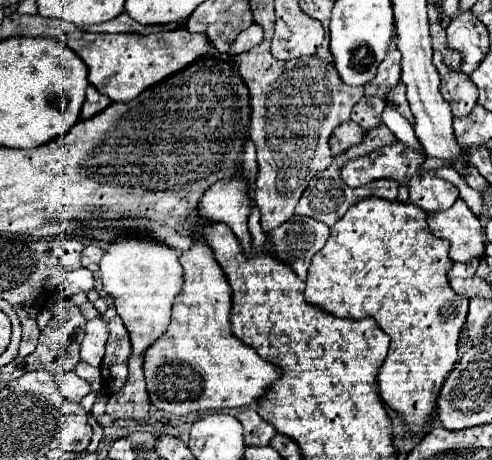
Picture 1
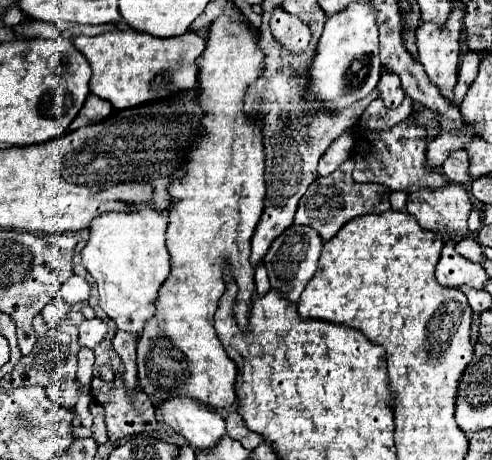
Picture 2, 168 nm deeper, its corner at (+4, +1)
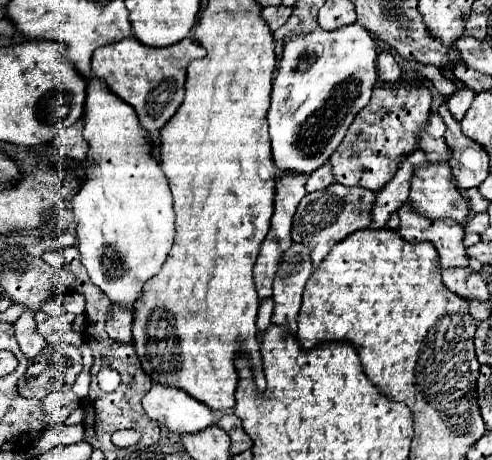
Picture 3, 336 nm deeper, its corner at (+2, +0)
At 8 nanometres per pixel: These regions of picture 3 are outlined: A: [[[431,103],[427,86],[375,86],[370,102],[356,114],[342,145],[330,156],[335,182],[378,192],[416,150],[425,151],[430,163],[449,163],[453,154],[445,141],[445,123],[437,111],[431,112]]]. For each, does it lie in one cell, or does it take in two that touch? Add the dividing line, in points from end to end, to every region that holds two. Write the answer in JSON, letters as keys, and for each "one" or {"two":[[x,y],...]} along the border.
{"A":{"two":[[431,112],[423,131],[419,135],[419,149]]}}

